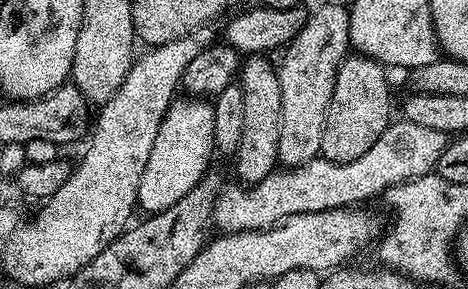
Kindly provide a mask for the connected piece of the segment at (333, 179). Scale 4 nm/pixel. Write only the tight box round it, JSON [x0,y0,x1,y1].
[212,118,449,233]

